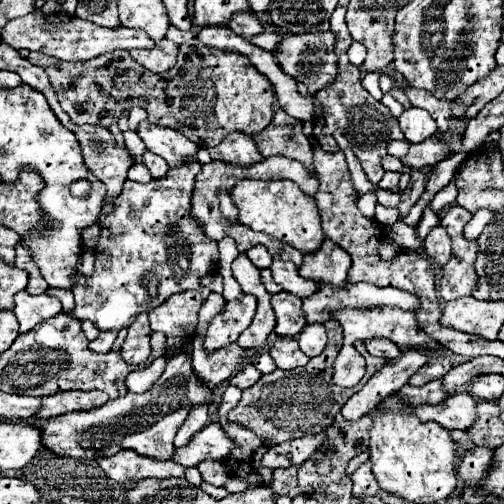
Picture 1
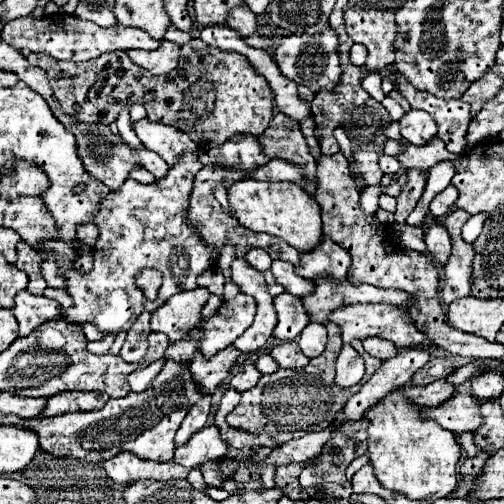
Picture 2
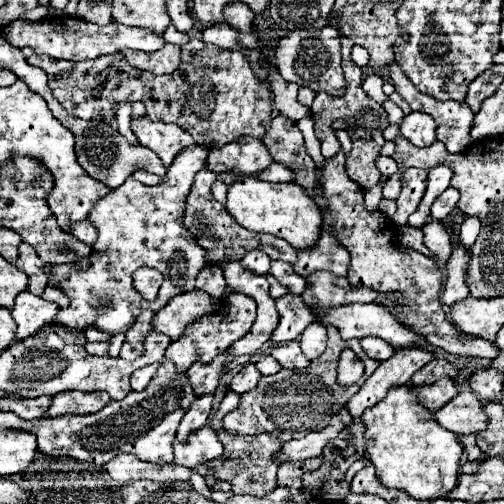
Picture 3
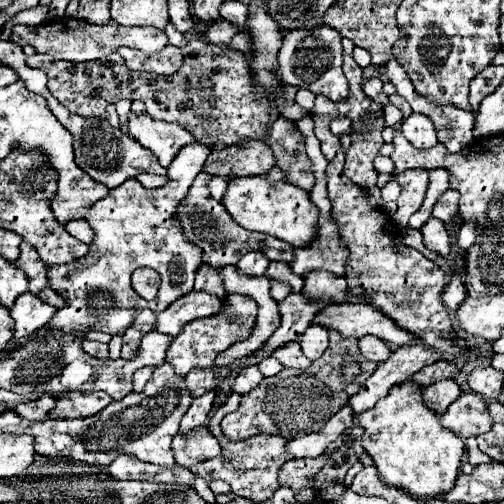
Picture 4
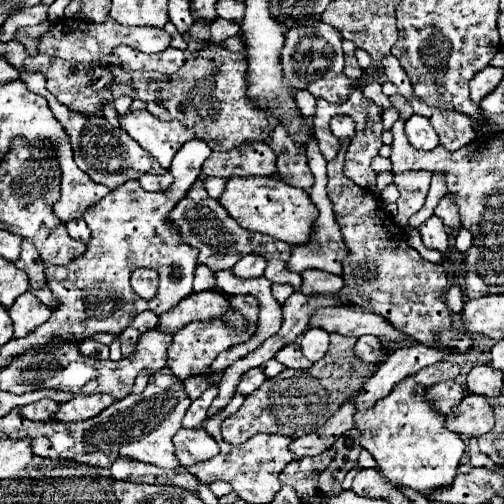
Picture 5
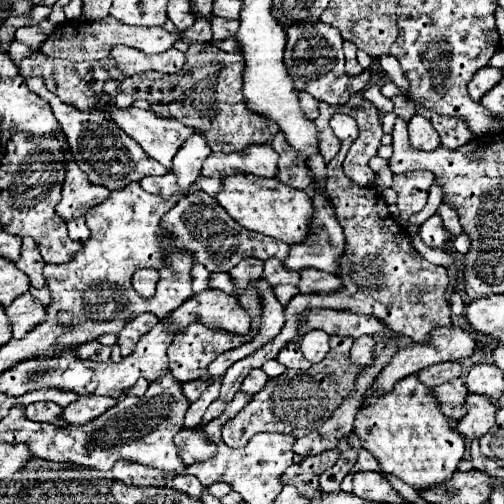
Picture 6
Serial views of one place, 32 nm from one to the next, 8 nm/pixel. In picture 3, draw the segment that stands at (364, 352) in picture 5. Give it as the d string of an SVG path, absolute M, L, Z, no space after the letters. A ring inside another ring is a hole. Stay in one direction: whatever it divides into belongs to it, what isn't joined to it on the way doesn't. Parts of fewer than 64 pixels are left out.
M366 336L360 340L364 352L370 356L370 358L376 358L376 360L388 360L388 356L392 356L392 352L396 352L388 342L380 340L380 338L372 338L372 336Z

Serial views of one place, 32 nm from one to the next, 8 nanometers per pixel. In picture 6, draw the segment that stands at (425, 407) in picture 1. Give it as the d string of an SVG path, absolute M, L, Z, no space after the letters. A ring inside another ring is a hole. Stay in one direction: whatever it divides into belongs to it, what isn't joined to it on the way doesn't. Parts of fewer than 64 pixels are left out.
M468 394L466 402L466 416L462 416L456 422L456 432L462 434L464 438L480 438L484 436L492 426L494 426L494 412L496 406L488 396L478 396L478 394Z

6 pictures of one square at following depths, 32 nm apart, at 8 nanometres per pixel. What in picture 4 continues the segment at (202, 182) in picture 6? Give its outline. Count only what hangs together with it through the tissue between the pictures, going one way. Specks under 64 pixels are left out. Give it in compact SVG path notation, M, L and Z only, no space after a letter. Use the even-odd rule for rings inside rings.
M216 176L216 178L210 182L210 194L212 194L218 202L222 202L224 192L226 192L226 180L220 178L220 176Z

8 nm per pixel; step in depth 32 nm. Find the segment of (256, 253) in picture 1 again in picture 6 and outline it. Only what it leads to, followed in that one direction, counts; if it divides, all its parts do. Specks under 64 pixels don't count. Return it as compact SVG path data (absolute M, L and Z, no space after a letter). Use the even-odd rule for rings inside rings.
M248 258L248 260L242 260L236 264L229 274L232 274L232 278L238 282L238 286L244 286L248 284L250 280L258 280L262 278L262 268L264 266L264 260L256 260L256 258Z

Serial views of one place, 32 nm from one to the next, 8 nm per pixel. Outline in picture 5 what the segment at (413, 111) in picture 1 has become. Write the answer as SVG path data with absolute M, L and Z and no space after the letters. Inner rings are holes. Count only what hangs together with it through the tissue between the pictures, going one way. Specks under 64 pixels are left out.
M418 114L410 116L404 124L404 132L406 132L410 144L418 150L432 150L438 146L438 134L432 128L430 120L424 116L418 116Z

